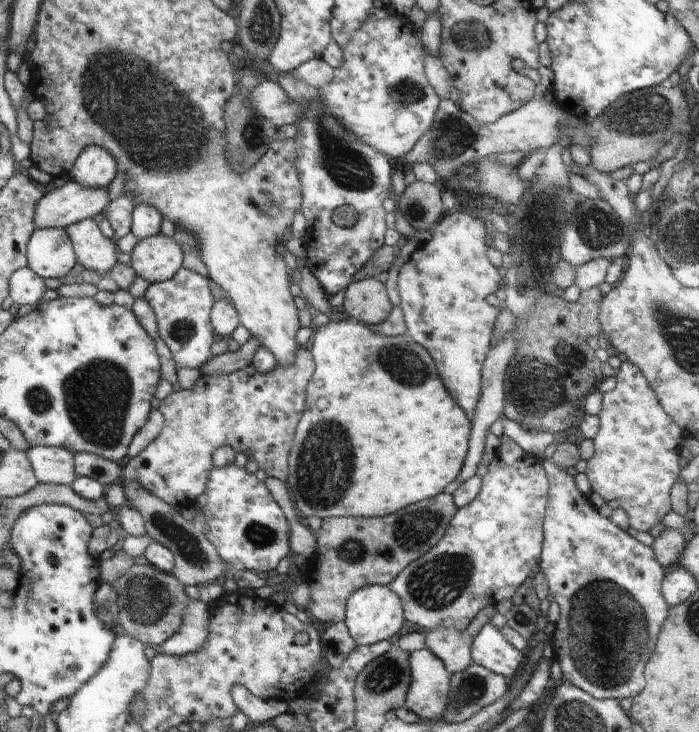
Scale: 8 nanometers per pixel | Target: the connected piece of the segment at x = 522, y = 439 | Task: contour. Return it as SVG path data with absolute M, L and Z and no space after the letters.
M503 418L504 435L510 438L521 450L532 455L536 460L543 460L543 452L554 441L550 432L534 433L525 427Z

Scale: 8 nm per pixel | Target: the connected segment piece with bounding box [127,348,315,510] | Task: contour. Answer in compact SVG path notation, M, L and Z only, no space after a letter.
M310 348L297 353L295 362L288 367L276 366L267 374L260 374L252 364L243 370L226 375L205 375L194 388L173 393L161 402L165 417L162 435L138 458L127 463L127 477L145 486L149 492L161 497L171 506L181 510L207 492L210 474L215 470L216 452L231 445L237 452L244 452L250 458L250 465L260 468L268 475L286 482L289 478L289 450L295 431L305 408L305 391L315 372L315 363Z

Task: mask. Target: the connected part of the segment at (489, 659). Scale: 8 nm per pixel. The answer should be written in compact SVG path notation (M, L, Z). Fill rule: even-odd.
M489 623L473 638L471 658L473 663L501 675L508 681L516 678L516 672L524 660L522 651L510 645L502 632L498 632L498 628Z

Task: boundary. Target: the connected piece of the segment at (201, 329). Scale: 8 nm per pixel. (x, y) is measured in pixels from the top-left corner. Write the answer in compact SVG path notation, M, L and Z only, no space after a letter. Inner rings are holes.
M185 267L170 281L152 283L146 298L159 319L159 334L166 342L177 370L191 368L201 370L212 360L218 335L213 324L213 307L217 304L212 279Z

